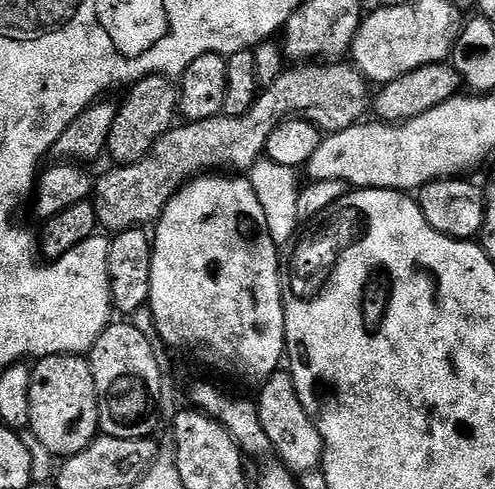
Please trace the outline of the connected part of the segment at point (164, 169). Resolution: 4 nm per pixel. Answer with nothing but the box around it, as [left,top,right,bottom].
[91,63,371,235]

